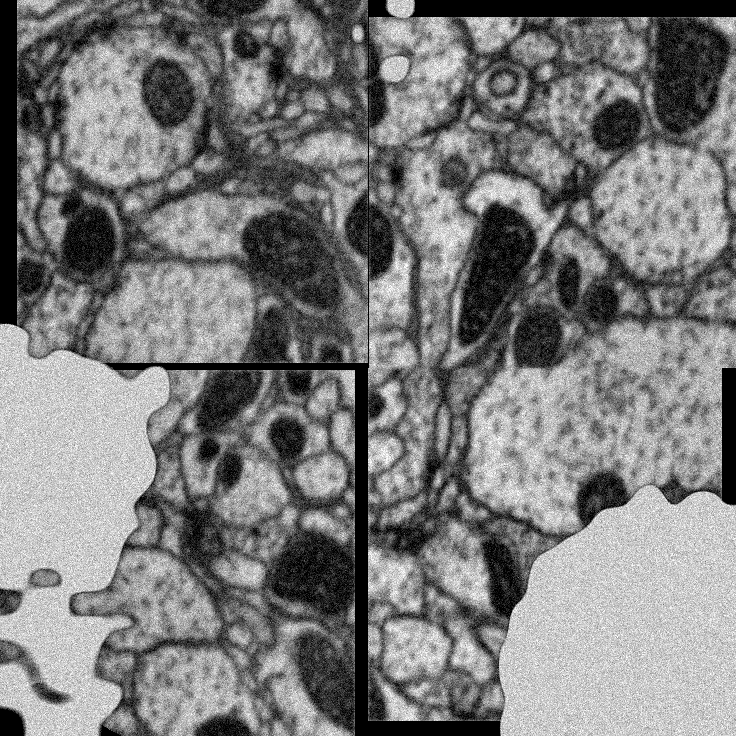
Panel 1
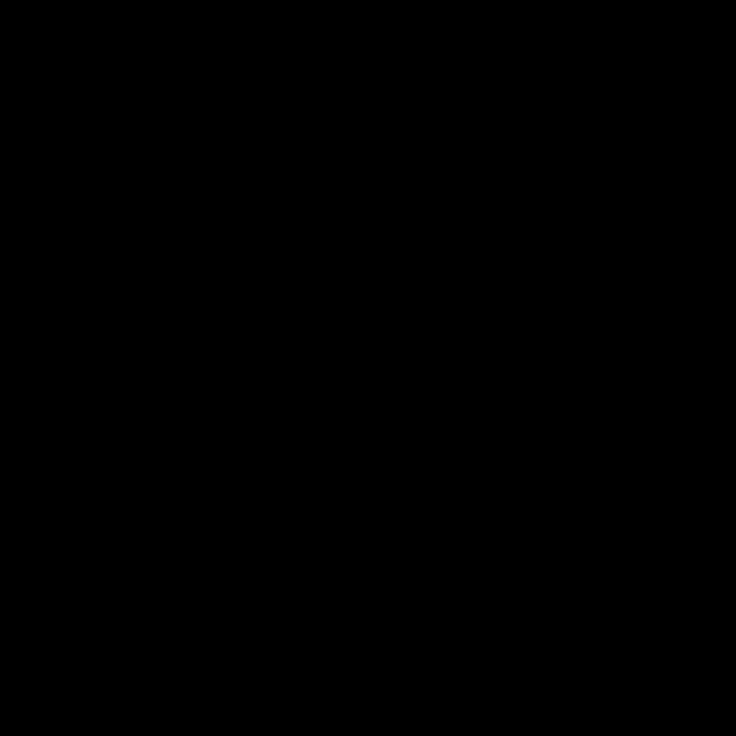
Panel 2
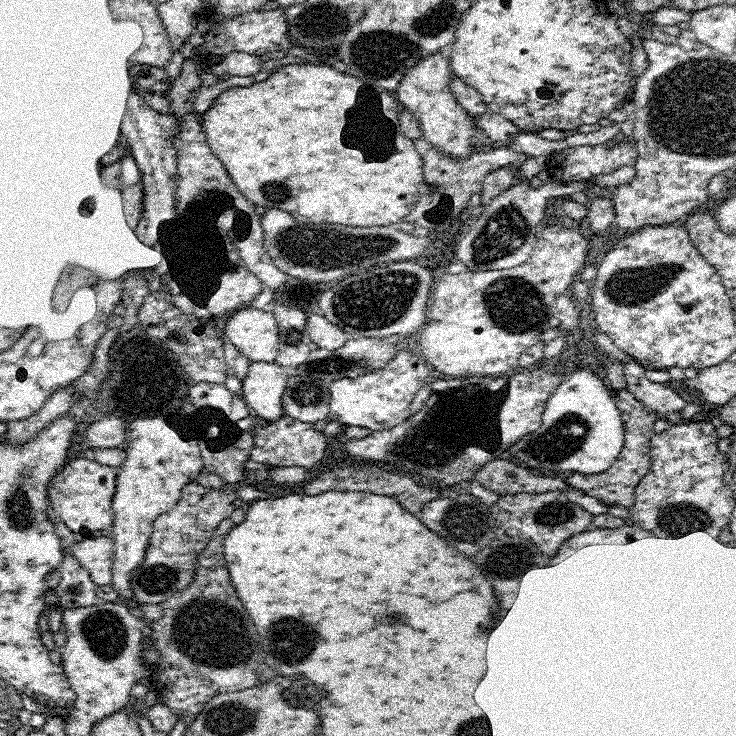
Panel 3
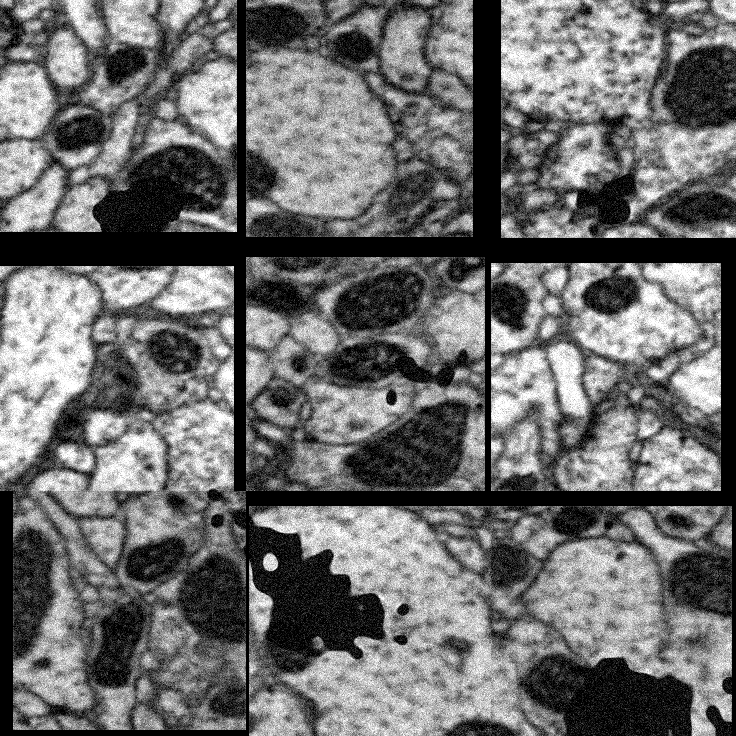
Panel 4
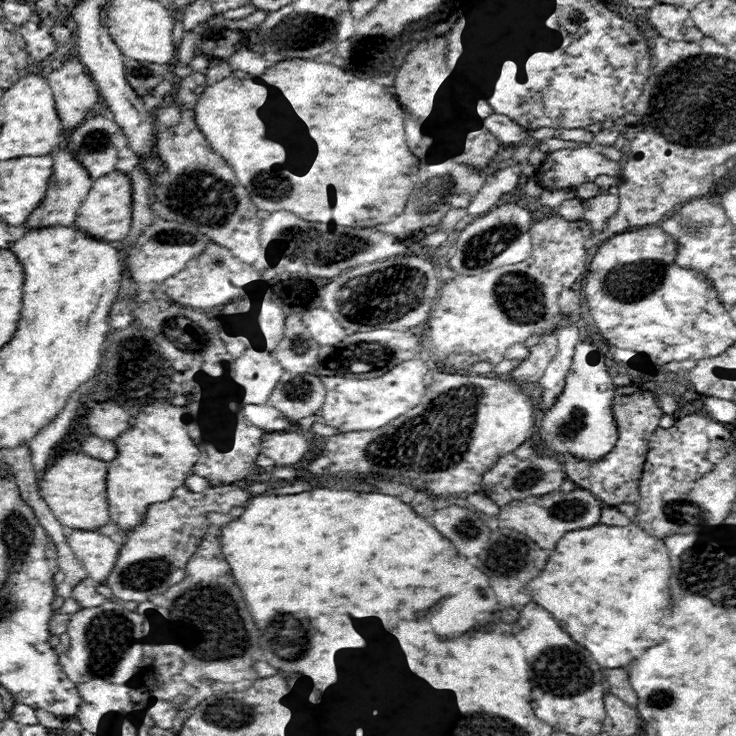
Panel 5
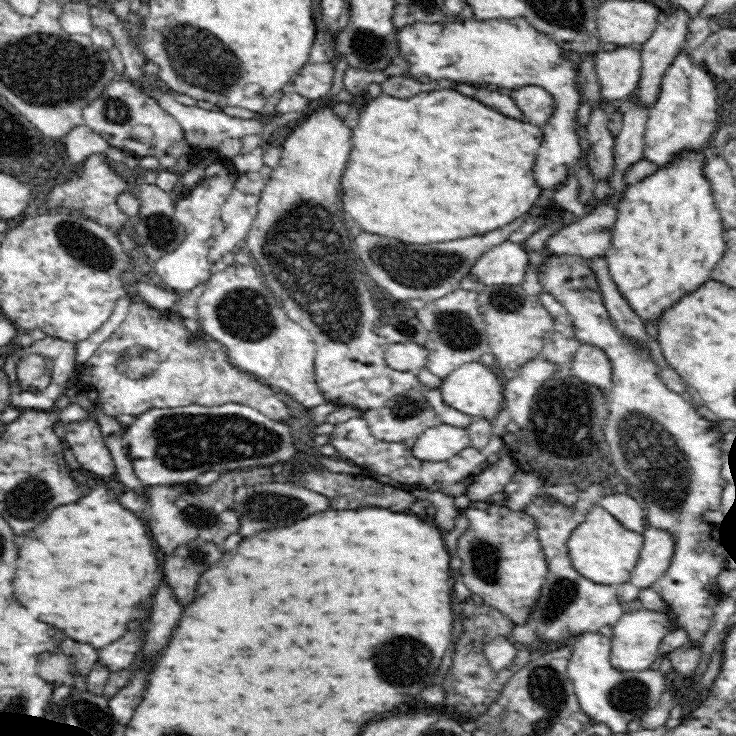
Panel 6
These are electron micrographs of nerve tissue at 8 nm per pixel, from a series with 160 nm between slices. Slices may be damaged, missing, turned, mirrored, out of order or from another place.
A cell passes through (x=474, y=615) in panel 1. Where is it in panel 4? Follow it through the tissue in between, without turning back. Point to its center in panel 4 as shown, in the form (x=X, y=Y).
(x=106, y=535)

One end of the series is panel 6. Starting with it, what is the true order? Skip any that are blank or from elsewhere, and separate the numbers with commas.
6, 1, 3, 5, 4

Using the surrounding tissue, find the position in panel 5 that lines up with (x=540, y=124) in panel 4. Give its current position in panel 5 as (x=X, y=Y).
(x=530, y=132)

